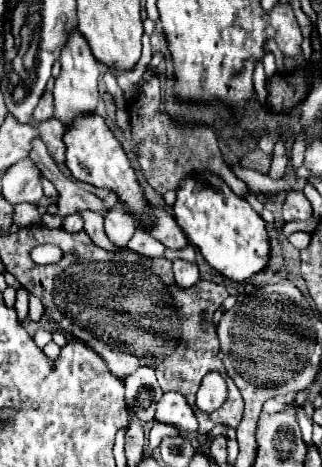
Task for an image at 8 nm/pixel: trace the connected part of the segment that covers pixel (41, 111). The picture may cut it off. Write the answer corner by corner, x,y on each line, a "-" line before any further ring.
46,91
46,93
42,95
42,101
38,103
38,107
36,107
36,111
34,111
34,123
42,123
42,121
50,119
50,117
52,117
52,113
54,113
52,93
50,93
50,91

